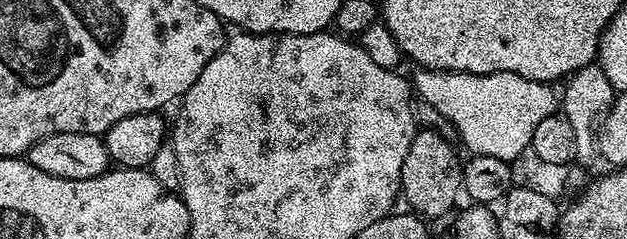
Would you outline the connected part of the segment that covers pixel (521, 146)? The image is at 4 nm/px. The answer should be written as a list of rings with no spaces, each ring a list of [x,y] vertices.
[[[419,67],[413,71],[412,88],[417,99],[442,114],[462,139],[461,147],[475,156],[514,162],[522,151],[531,147],[536,126],[556,112],[556,98],[554,102],[554,92],[550,89],[553,87],[540,80],[520,78],[520,74],[468,74]]]

